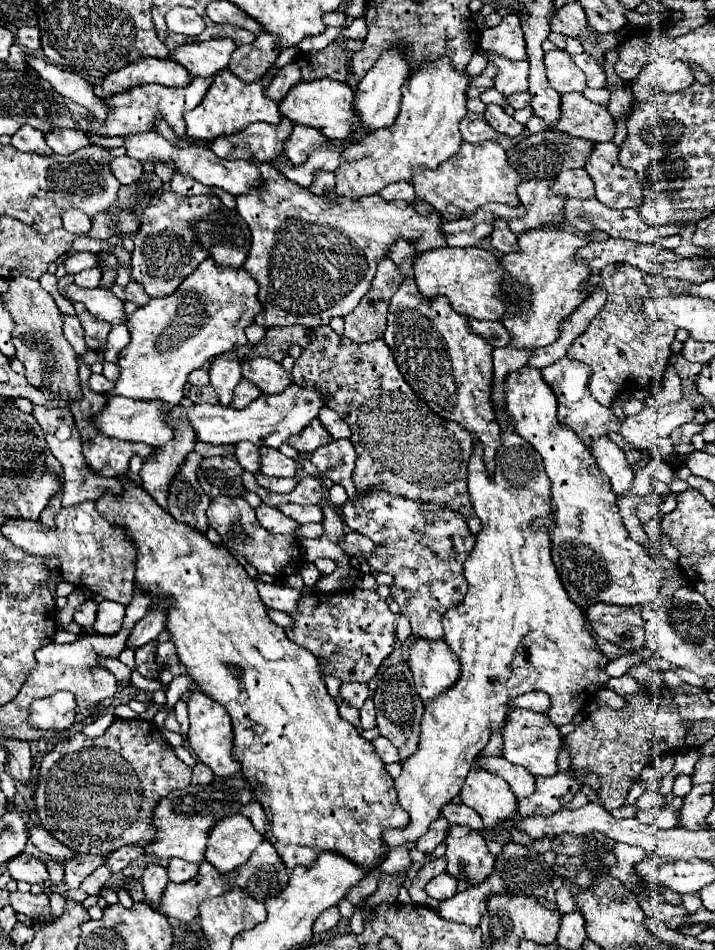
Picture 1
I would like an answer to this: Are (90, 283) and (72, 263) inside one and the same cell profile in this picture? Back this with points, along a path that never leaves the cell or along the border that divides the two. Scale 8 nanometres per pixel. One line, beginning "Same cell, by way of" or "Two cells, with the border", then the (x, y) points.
Two cells, with the border (75, 276), (77, 273), (80, 273), (81, 271), (100, 266)

